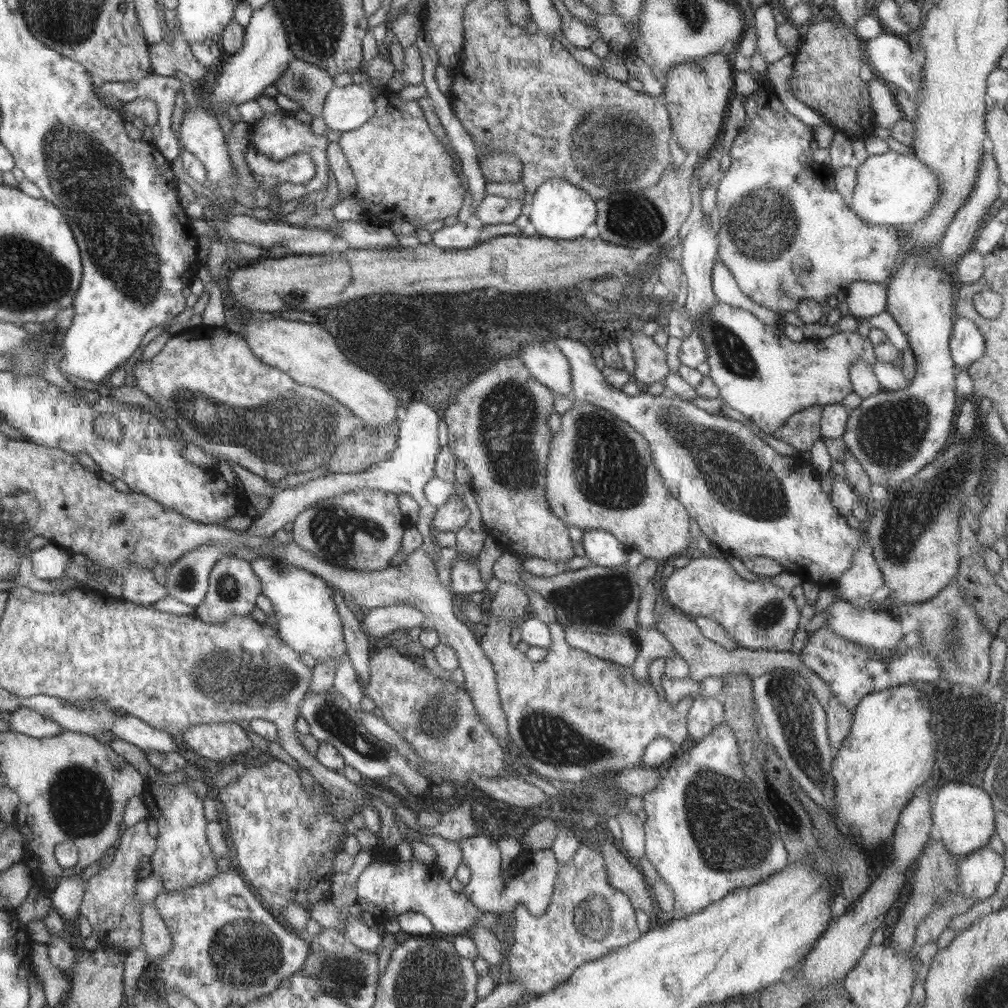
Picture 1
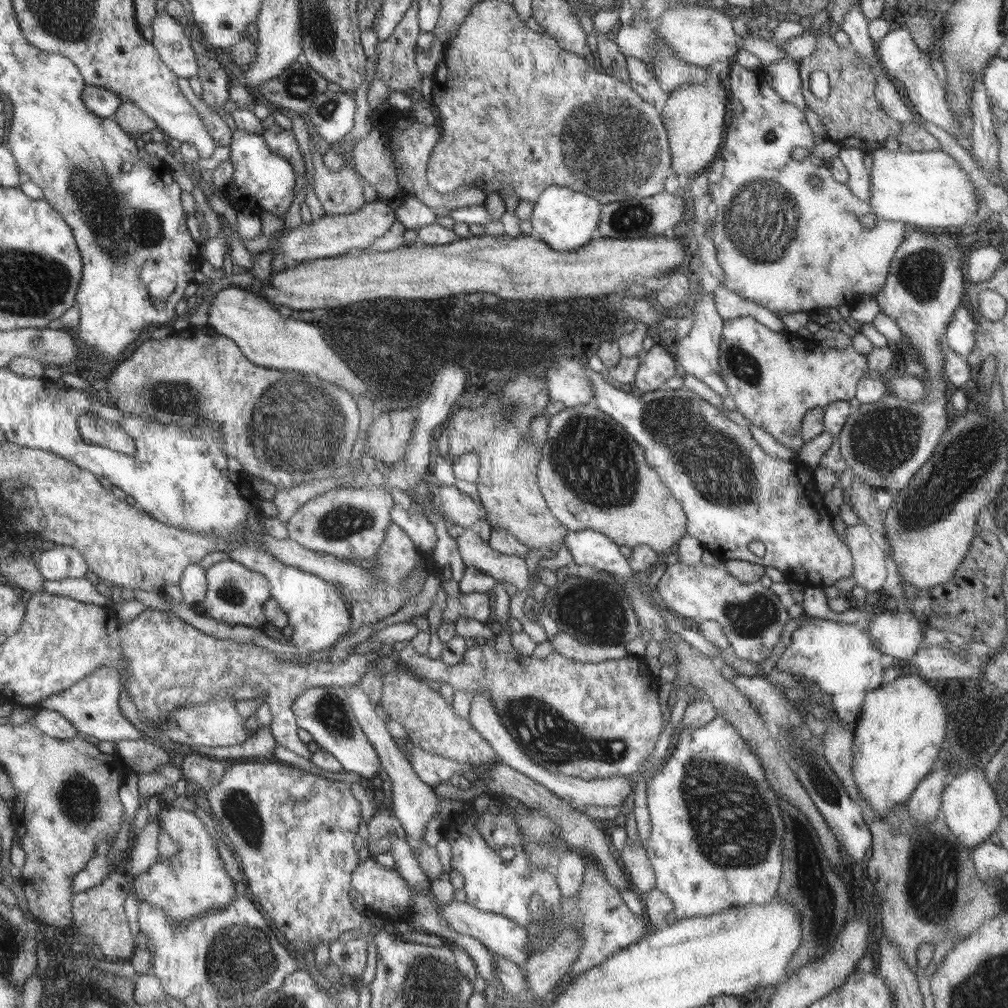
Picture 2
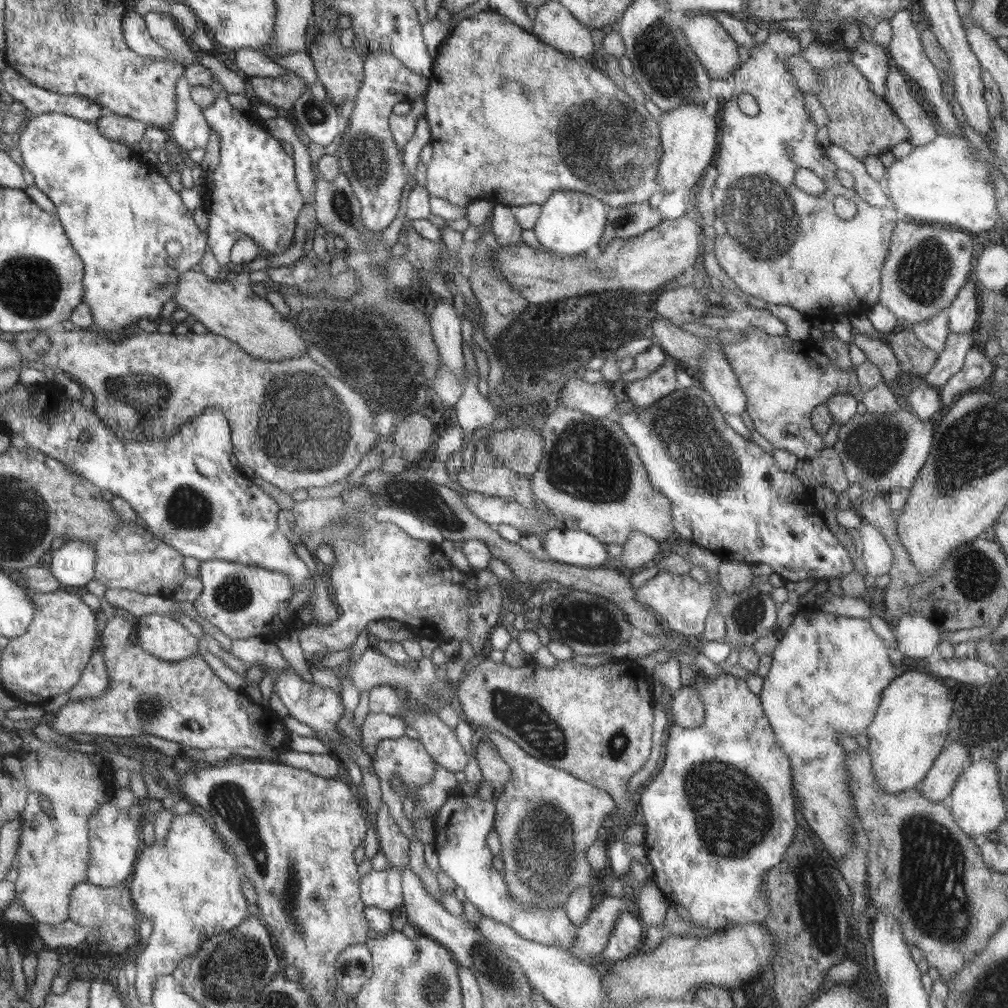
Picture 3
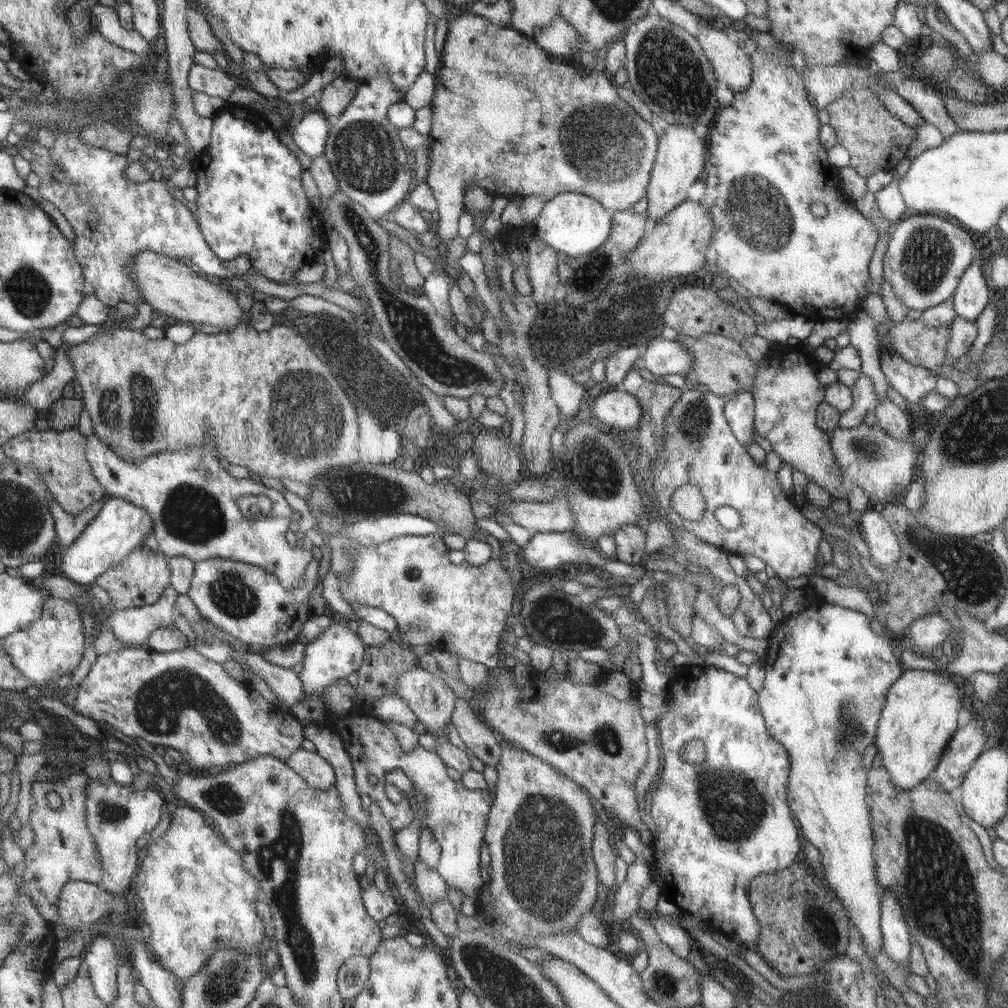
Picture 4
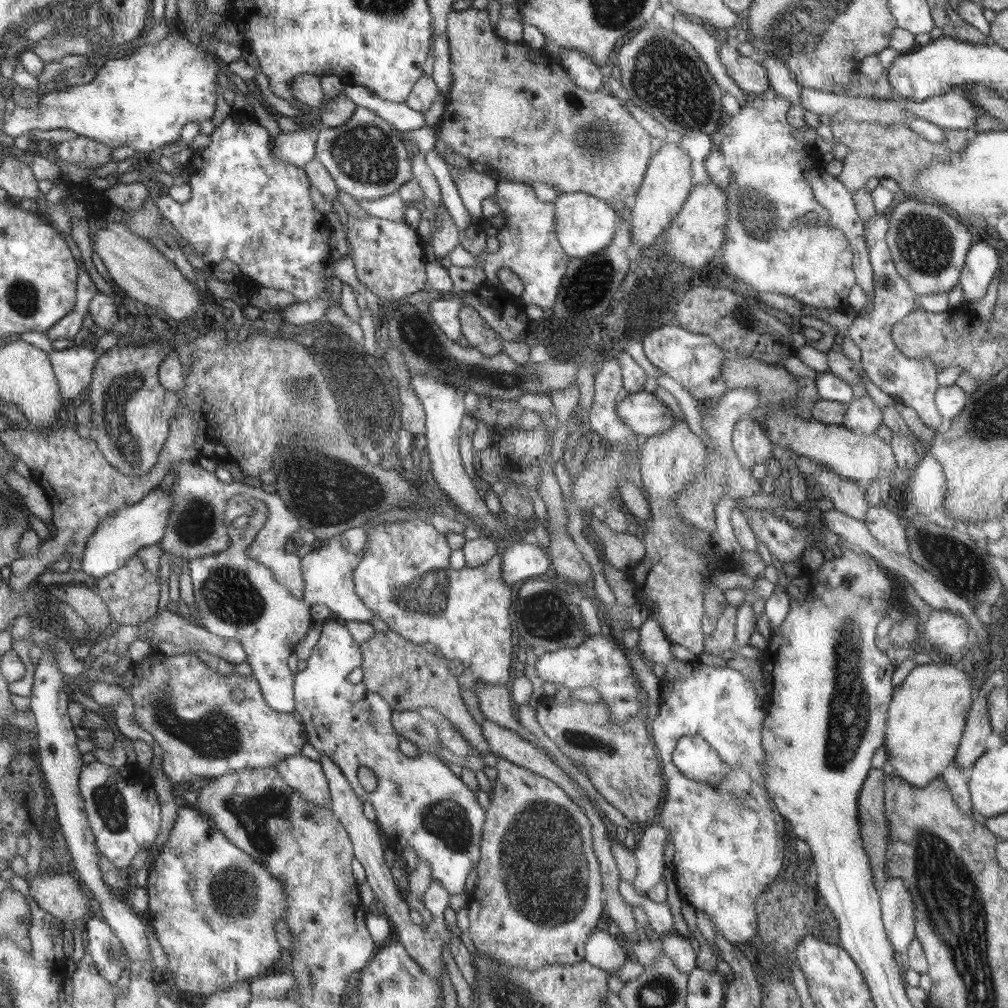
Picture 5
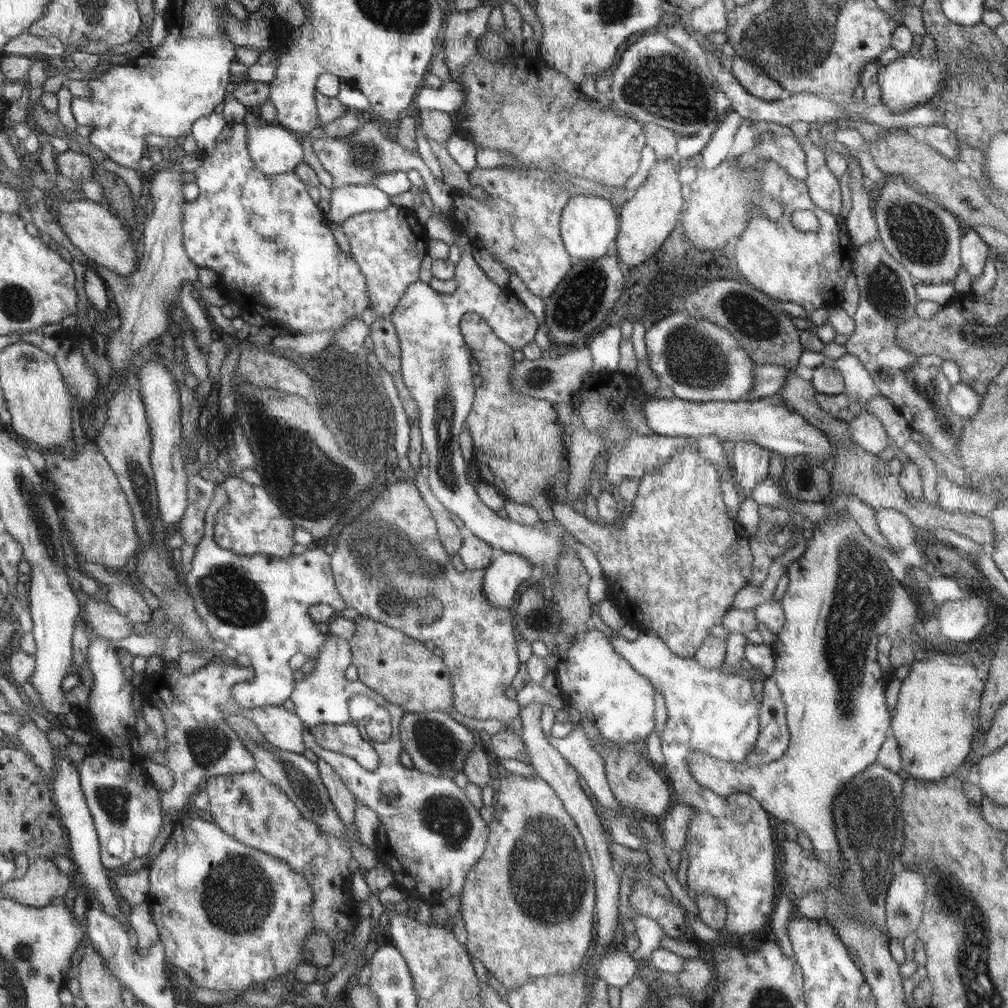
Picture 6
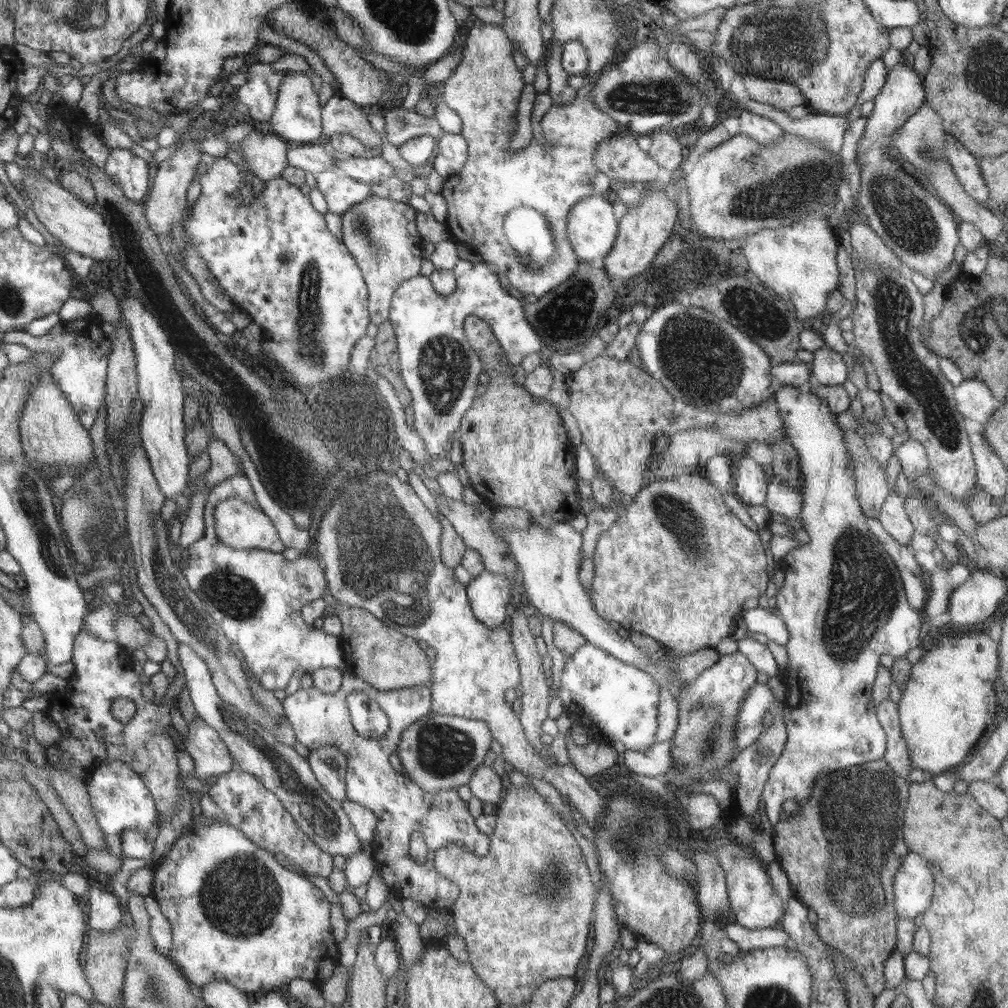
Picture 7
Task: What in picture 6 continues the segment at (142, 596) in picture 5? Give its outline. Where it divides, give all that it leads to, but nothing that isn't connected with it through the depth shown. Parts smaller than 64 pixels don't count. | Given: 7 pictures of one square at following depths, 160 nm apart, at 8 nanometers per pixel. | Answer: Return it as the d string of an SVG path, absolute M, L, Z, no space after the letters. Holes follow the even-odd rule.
M118 583L108 584L108 602L118 609L128 620L133 623L150 623L152 611L144 597L131 585Z

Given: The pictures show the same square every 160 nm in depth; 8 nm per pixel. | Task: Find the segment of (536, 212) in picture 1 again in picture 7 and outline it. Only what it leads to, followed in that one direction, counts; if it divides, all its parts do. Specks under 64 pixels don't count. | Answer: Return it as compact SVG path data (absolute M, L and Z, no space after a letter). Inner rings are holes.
M594 194L574 205L568 216L568 237L586 263L612 252L618 218L614 216L612 204L607 199Z

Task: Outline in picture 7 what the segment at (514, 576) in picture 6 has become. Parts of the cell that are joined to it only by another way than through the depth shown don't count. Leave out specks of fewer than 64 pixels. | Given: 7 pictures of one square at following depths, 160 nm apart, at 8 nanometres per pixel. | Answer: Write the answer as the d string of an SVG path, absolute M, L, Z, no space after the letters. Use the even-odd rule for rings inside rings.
M487 570L473 576L468 584L469 602L474 616L489 628L501 626L506 620L506 606L510 604L514 578L505 574L492 574Z

